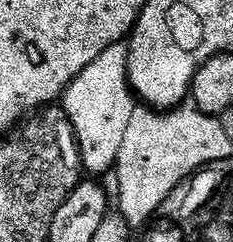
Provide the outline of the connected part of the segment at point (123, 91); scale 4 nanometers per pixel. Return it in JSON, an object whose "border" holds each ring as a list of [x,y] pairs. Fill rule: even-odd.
{"border":[[[120,42],[109,46],[105,54],[93,58],[85,70],[68,87],[61,97],[61,107],[71,119],[79,143],[80,161],[84,171],[102,176],[114,169],[121,145],[125,140],[129,118],[133,118],[137,107],[137,97],[131,91],[127,77],[130,47]]]}

